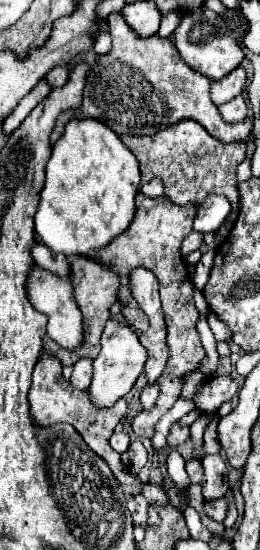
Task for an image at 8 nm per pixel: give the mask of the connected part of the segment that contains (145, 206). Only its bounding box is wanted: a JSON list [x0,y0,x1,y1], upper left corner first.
[93,192,205,438]

